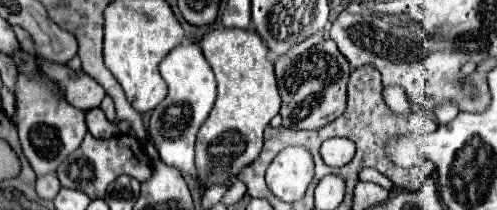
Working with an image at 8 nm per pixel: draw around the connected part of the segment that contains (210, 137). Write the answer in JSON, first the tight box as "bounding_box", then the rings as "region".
{"bounding_box":[196,28,280,186],"region":[[[216,28],[208,30],[202,36],[202,52],[212,66],[218,82],[218,98],[216,104],[208,116],[208,120],[202,124],[198,136],[196,136],[196,166],[200,180],[204,186],[210,186],[214,182],[224,182],[230,176],[238,176],[238,172],[250,164],[262,150],[262,132],[270,124],[270,120],[280,110],[280,94],[278,94],[277,81],[274,78],[274,66],[268,60],[268,46],[264,46],[262,38],[250,28]]]}

